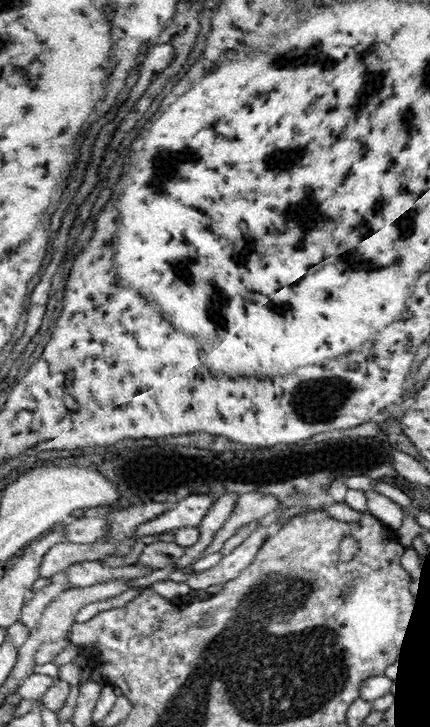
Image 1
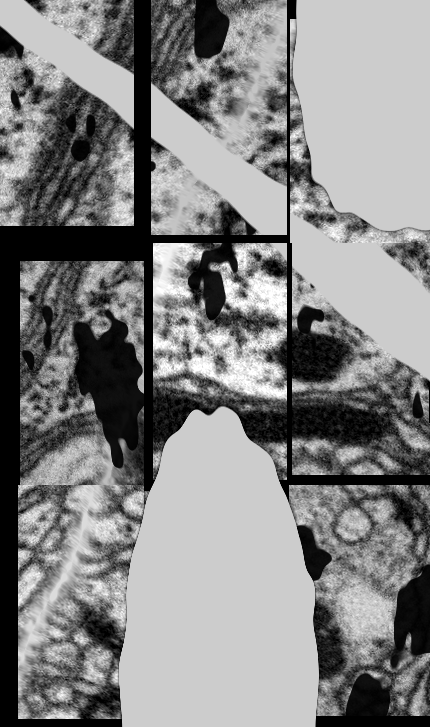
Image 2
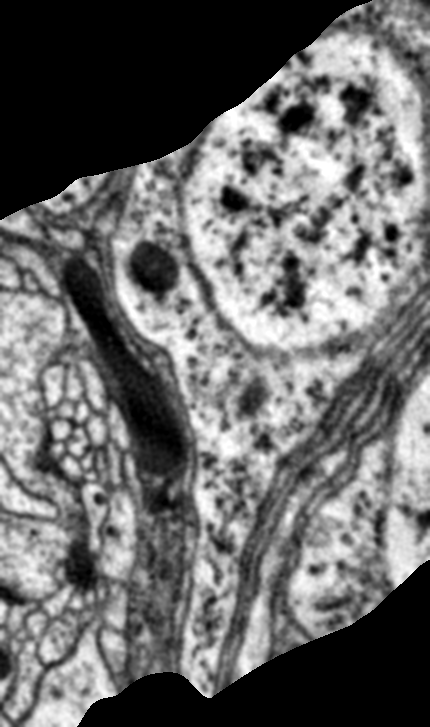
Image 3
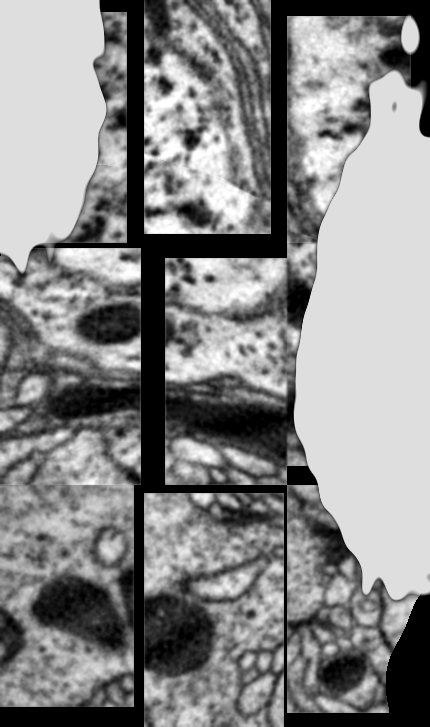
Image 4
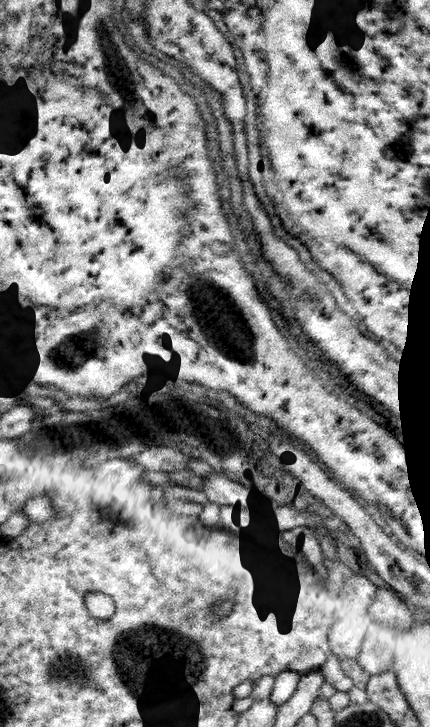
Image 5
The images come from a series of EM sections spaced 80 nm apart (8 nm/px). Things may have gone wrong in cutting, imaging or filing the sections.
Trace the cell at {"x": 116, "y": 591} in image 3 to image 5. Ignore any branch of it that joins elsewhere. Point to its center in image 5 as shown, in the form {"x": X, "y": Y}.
{"x": 345, "y": 636}

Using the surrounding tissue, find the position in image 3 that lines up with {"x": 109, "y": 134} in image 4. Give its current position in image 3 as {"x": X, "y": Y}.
{"x": 335, "y": 174}

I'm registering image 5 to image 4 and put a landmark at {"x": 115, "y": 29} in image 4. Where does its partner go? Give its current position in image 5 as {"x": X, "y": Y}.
{"x": 77, "y": 59}

